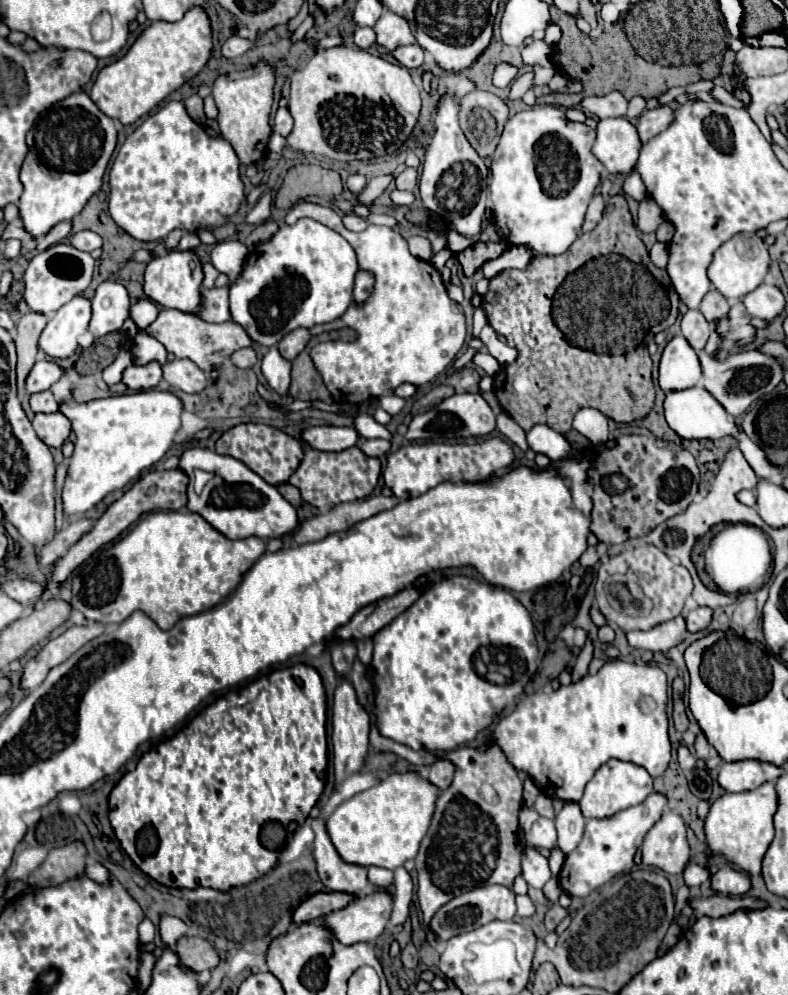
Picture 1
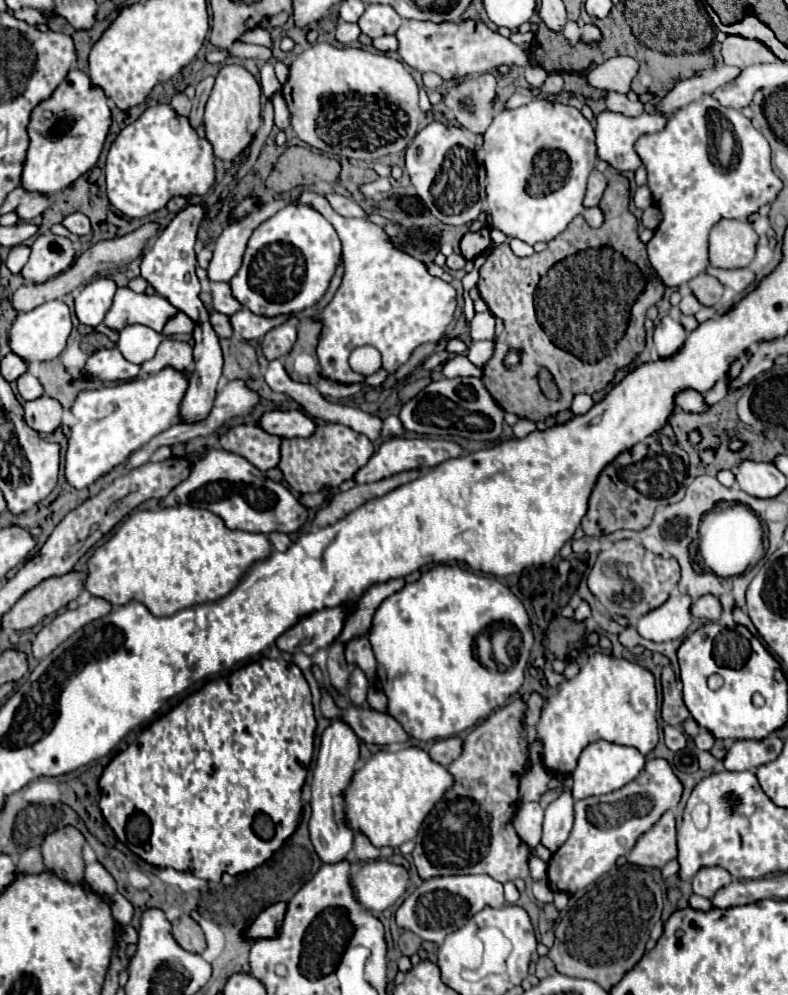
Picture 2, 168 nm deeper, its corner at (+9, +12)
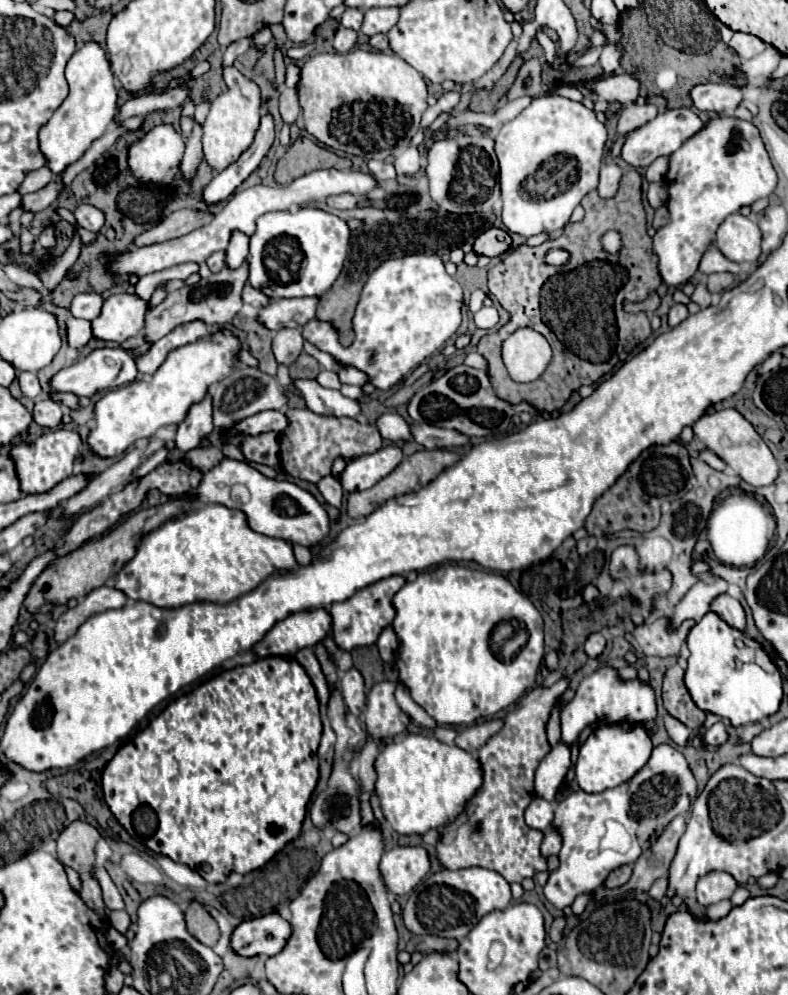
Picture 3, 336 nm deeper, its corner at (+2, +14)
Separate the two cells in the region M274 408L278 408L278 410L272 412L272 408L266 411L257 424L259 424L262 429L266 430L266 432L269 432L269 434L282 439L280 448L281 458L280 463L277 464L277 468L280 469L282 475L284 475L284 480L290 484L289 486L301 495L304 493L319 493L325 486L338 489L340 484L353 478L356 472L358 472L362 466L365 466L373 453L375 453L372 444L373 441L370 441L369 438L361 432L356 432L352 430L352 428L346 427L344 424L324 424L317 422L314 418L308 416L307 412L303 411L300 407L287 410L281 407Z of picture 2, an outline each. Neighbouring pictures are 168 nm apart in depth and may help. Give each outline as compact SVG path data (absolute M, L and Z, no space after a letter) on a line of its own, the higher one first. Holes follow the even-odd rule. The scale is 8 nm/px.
M281 407L274 408L278 408L278 410L274 410L274 412L272 412L272 408L266 411L265 414L263 414L259 419L260 421L257 423L262 429L266 430L266 432L269 432L269 434L278 436L281 439L308 438L316 431L318 422L315 421L314 418L308 416L307 412L303 411L302 408L296 407L287 410L284 410Z
M318 422L316 431L308 438L284 438L281 443L281 458L277 468L293 490L304 493L319 493L325 486L339 488L340 484L356 475L375 453L373 441L361 432L344 424Z

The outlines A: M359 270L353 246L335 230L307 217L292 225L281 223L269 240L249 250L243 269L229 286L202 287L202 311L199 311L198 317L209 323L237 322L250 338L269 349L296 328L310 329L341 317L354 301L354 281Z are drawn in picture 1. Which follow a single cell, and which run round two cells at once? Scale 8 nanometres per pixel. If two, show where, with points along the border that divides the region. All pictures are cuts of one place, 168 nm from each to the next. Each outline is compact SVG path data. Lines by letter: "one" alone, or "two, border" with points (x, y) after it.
A: two, border (229, 286), (228, 301), (232, 320)

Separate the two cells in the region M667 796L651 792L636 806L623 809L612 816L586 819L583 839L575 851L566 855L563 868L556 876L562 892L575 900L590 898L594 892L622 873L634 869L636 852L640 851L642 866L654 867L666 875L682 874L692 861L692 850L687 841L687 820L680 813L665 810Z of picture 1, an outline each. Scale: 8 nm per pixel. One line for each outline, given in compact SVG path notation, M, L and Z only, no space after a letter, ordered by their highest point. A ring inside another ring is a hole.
M654 791L642 804L625 808L612 816L586 819L585 831L579 847L570 852L570 855L566 855L563 868L559 876L556 876L561 891L577 901L578 898L583 898L581 901L585 901L605 883L634 869L633 858L636 852L640 851L647 832L661 819L667 801L665 794Z
M664 810L640 846L642 866L654 867L666 875L682 874L692 861L686 823L680 813Z

